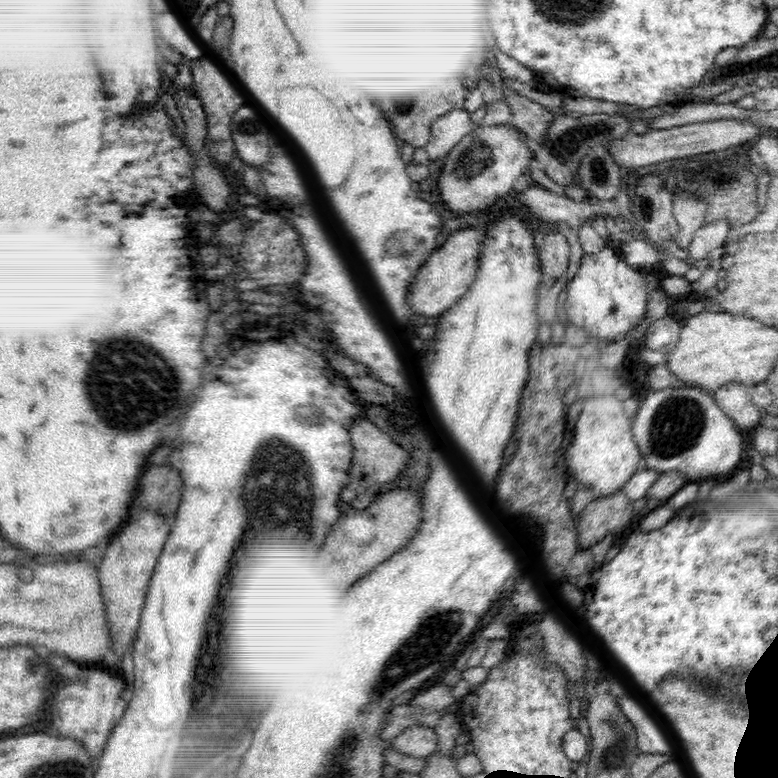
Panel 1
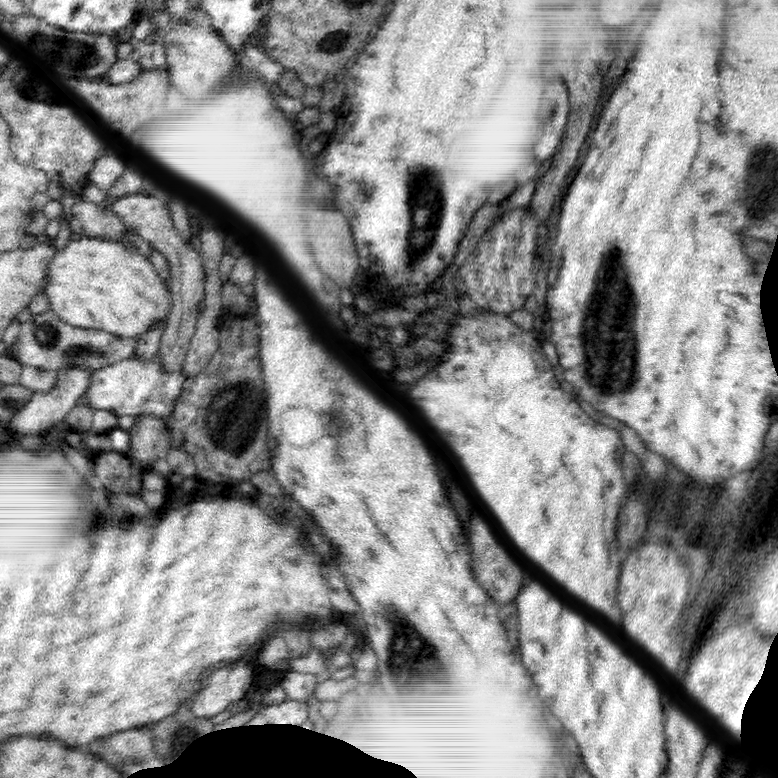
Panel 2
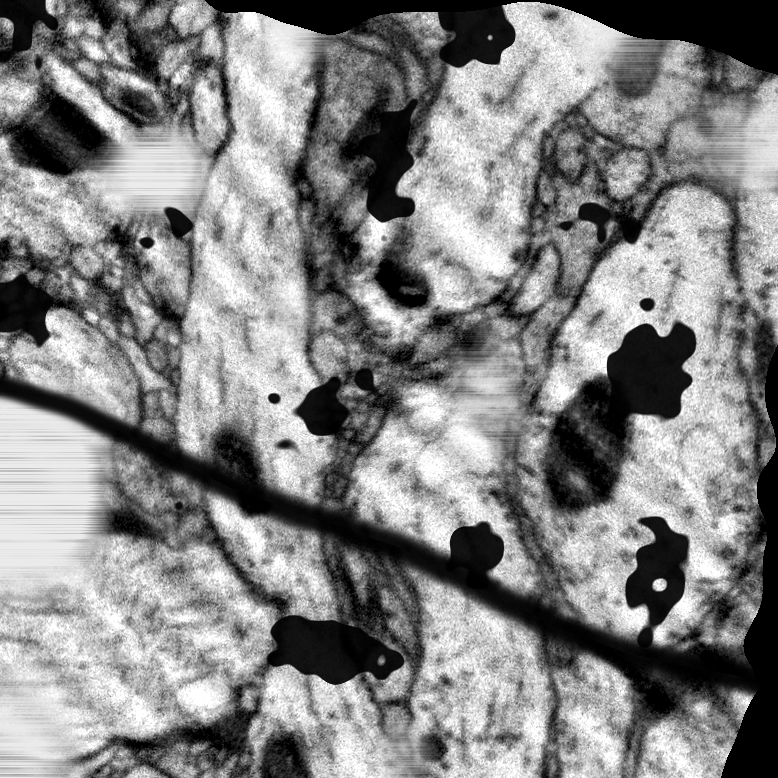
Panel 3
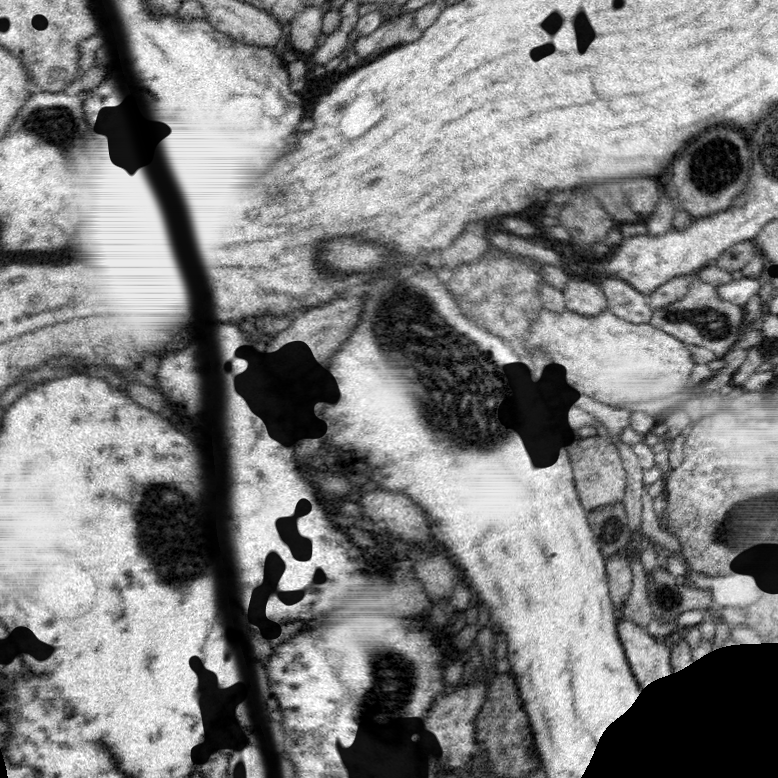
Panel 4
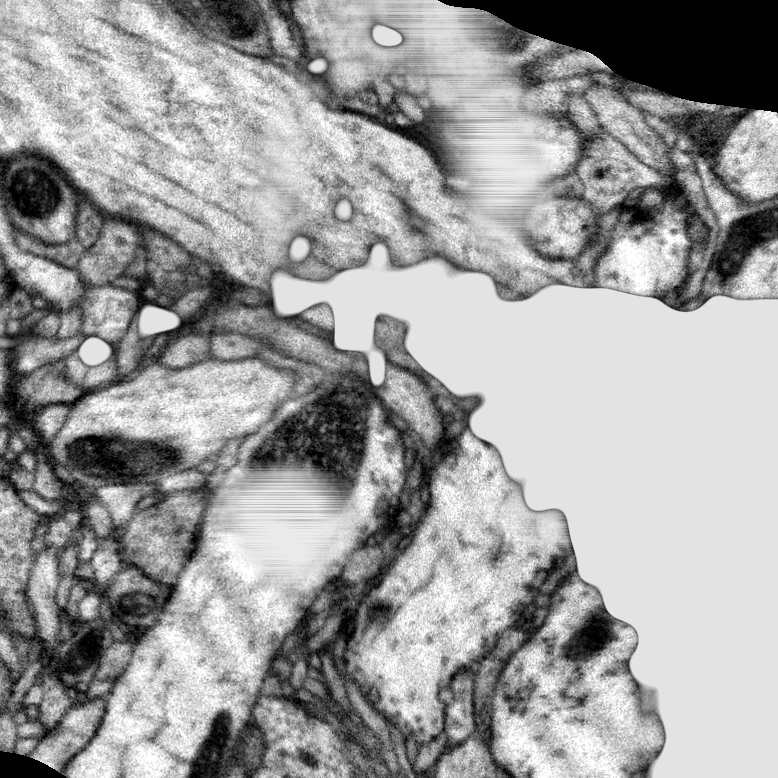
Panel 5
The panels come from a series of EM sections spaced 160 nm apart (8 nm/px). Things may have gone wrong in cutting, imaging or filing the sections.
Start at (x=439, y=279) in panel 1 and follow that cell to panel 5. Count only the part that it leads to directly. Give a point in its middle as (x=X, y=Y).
(x=368, y=560)

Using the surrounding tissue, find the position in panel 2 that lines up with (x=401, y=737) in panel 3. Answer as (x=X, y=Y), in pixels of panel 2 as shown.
(x=519, y=642)

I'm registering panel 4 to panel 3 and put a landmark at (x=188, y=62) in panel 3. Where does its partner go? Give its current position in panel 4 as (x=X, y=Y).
(x=659, y=666)

